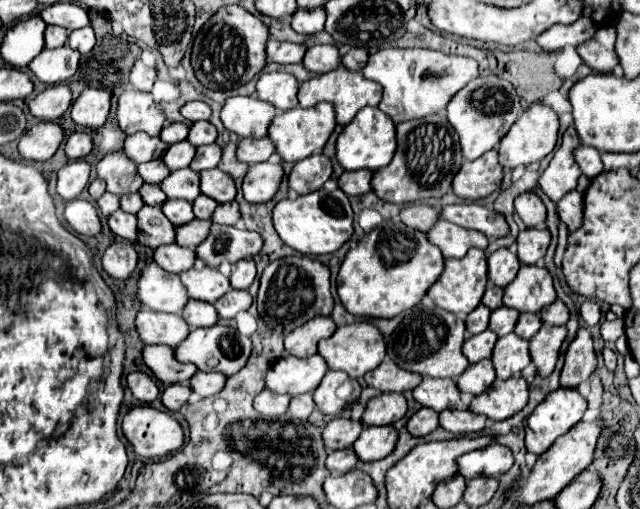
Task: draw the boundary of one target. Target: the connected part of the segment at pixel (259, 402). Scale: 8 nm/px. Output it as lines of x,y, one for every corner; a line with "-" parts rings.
262,390
262,392
254,398
254,408
256,408
260,414
270,416
270,418
282,416
282,414
288,410
288,404
290,404
290,396
278,396
278,394
266,392
266,390

